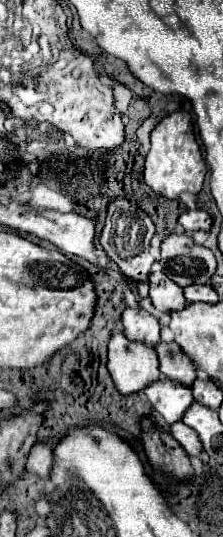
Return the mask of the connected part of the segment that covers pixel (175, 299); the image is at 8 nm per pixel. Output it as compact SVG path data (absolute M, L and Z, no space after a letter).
M151 272L149 274L149 286L151 286L149 298L151 298L155 310L171 312L171 310L181 310L185 306L183 288L179 288L163 272Z

